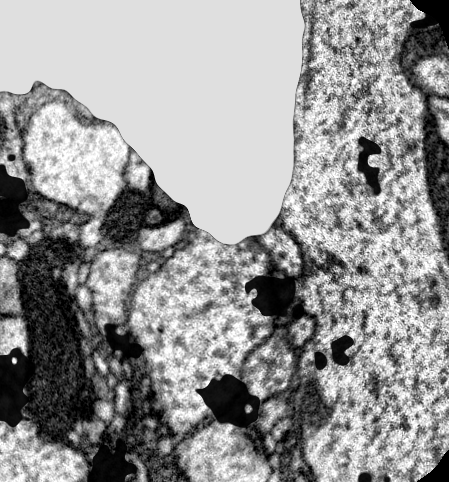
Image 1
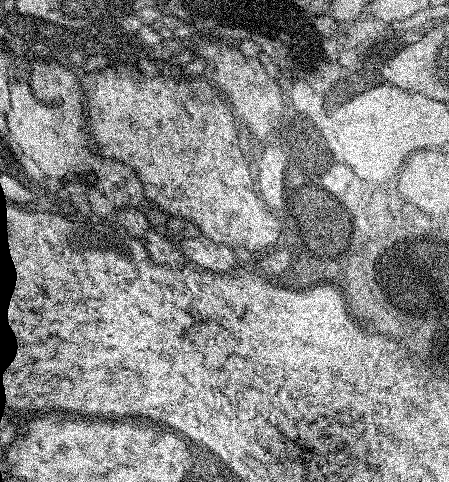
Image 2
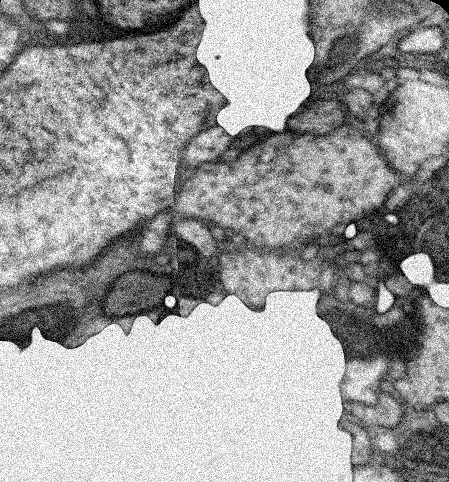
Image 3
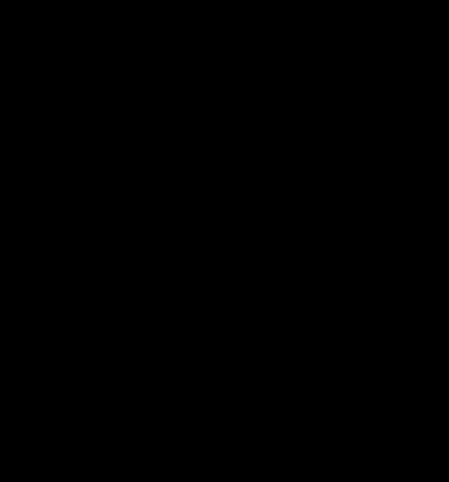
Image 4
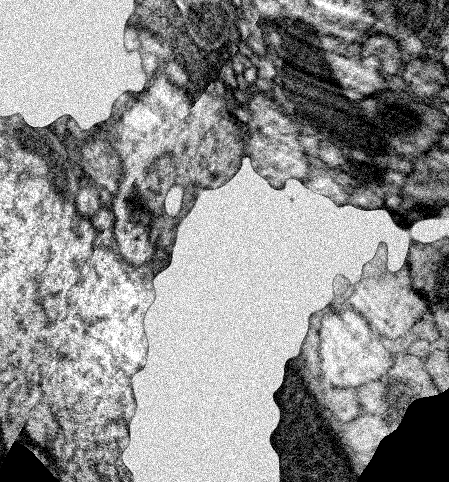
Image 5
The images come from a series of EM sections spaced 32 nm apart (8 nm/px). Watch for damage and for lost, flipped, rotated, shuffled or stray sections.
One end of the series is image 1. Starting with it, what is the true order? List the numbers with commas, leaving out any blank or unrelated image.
1, 2, 5, 3

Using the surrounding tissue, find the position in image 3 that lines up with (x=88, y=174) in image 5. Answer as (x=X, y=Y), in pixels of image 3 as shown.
(x=311, y=105)

